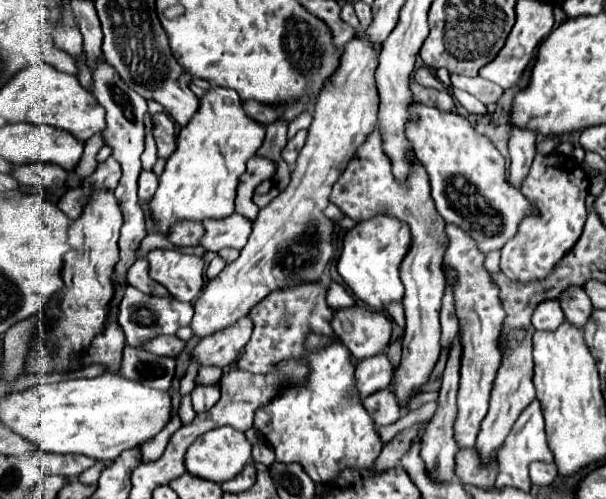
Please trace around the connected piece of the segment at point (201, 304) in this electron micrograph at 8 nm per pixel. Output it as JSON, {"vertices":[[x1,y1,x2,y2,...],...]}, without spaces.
{"vertices":[[359,39,349,41,343,49,339,69,325,81,319,93,313,123,291,173,291,183,279,197,259,211,253,233,241,249,241,255,211,279,199,299,195,299,195,317,189,325,195,337,203,339,237,323,275,289,321,279,325,265,333,257,333,223,323,215,323,209,329,205,327,197,333,183,377,123,379,93,375,69,375,51,371,51,367,43,359,43]]}

